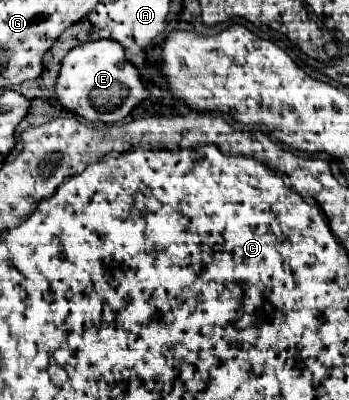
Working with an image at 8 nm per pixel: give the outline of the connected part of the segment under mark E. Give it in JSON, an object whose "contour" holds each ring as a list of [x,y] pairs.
{"contour":[[[96,40],[78,44],[66,54],[56,82],[56,96],[66,110],[90,122],[100,120],[106,124],[114,124],[126,118],[140,102],[144,102],[148,98],[148,90],[142,84],[134,64],[126,60],[124,48],[118,42]]]}

